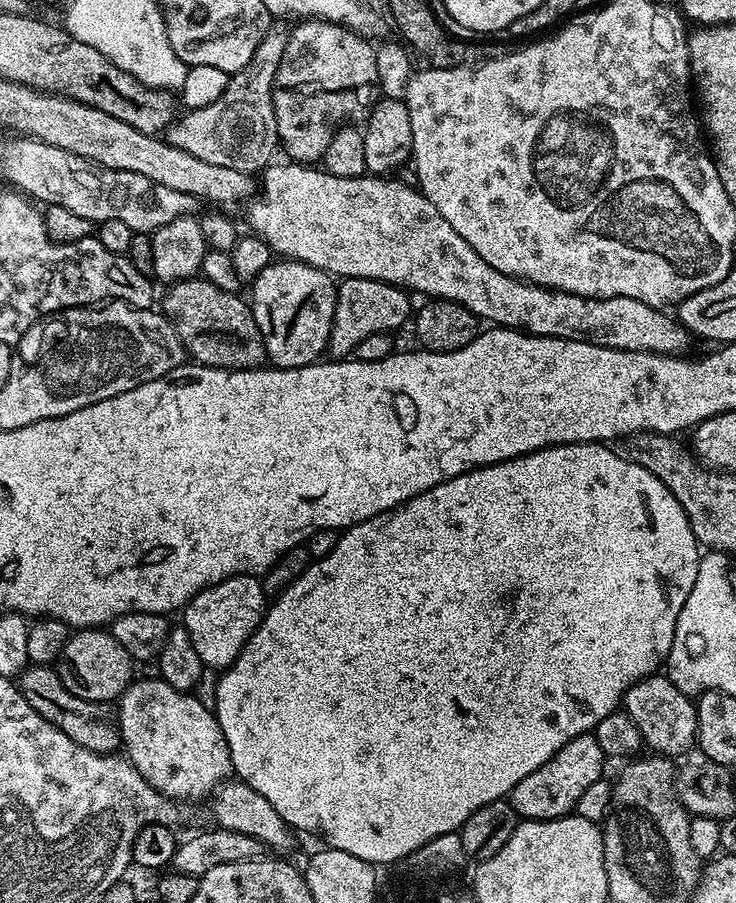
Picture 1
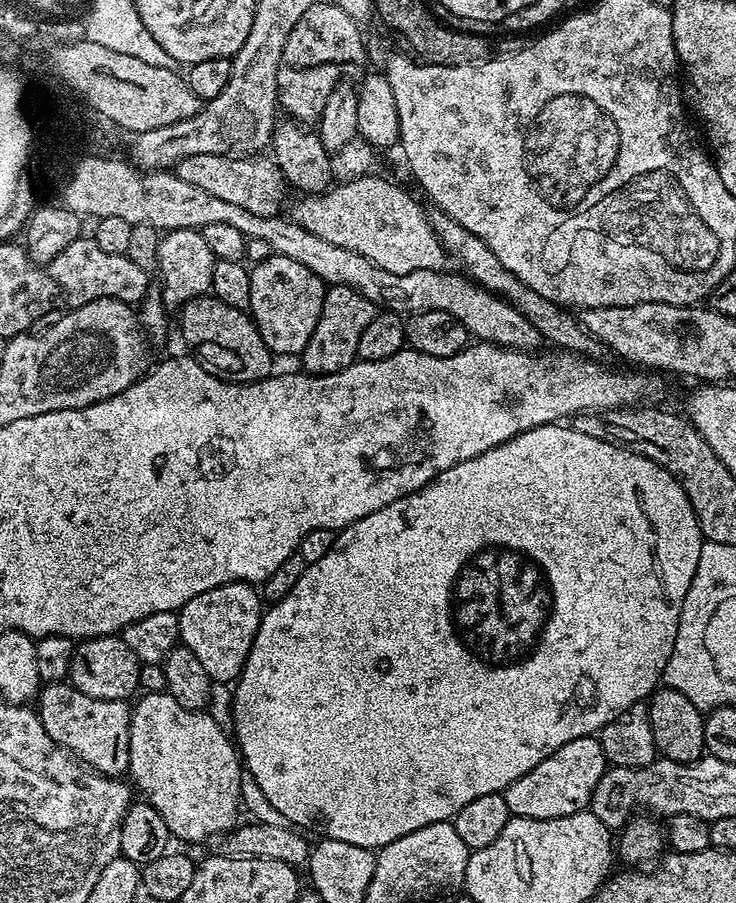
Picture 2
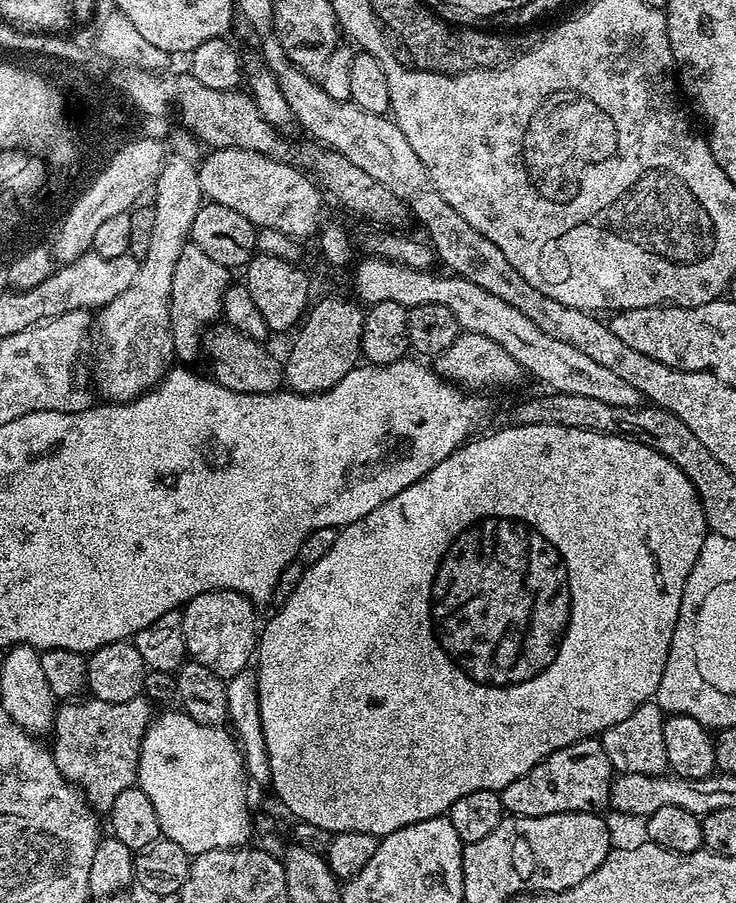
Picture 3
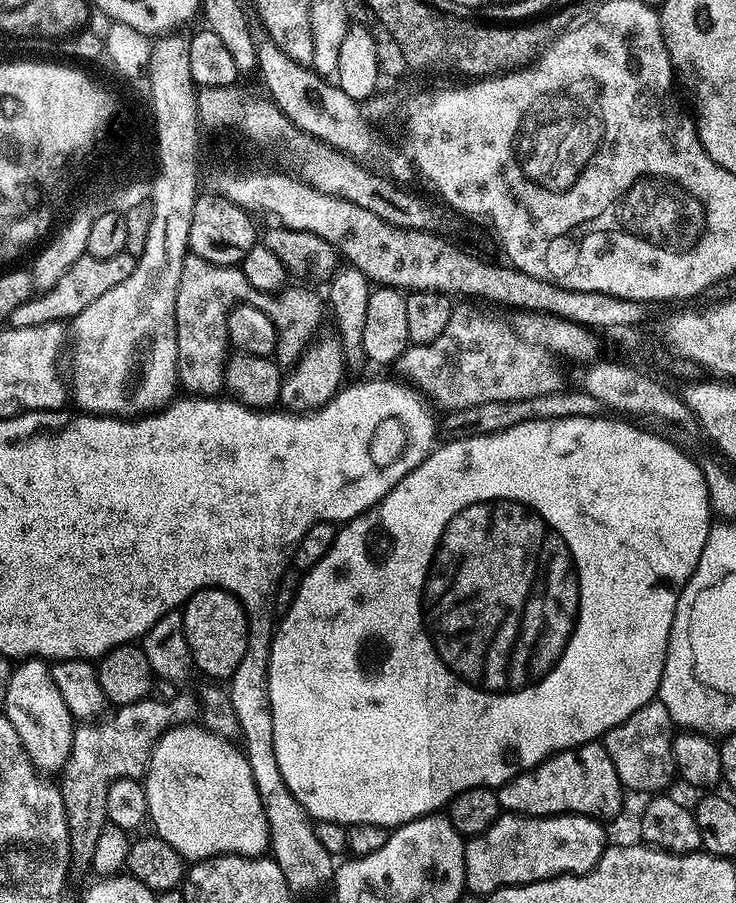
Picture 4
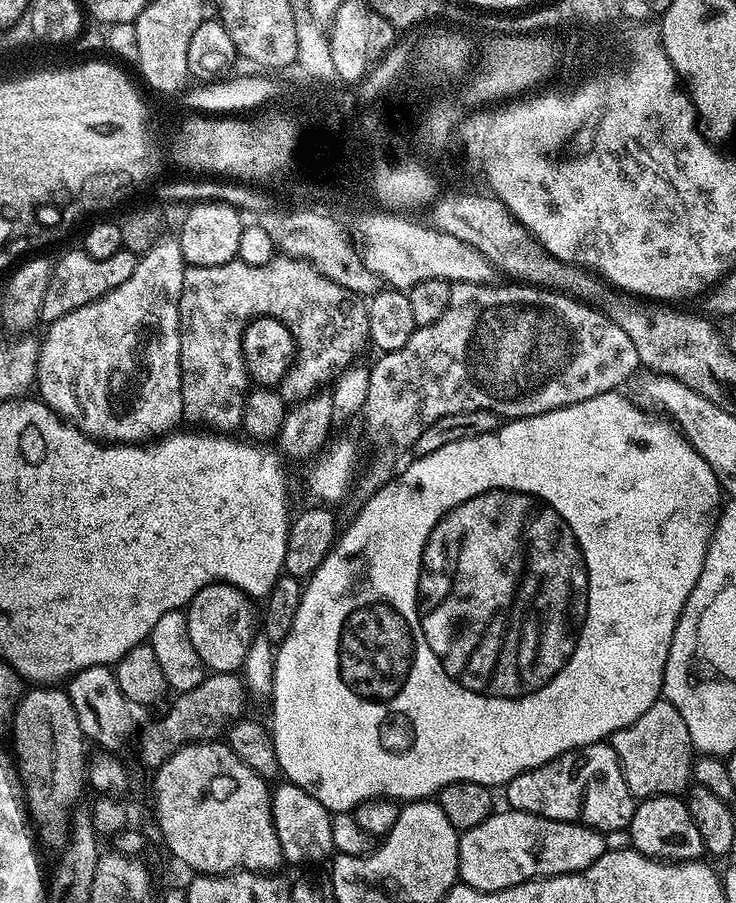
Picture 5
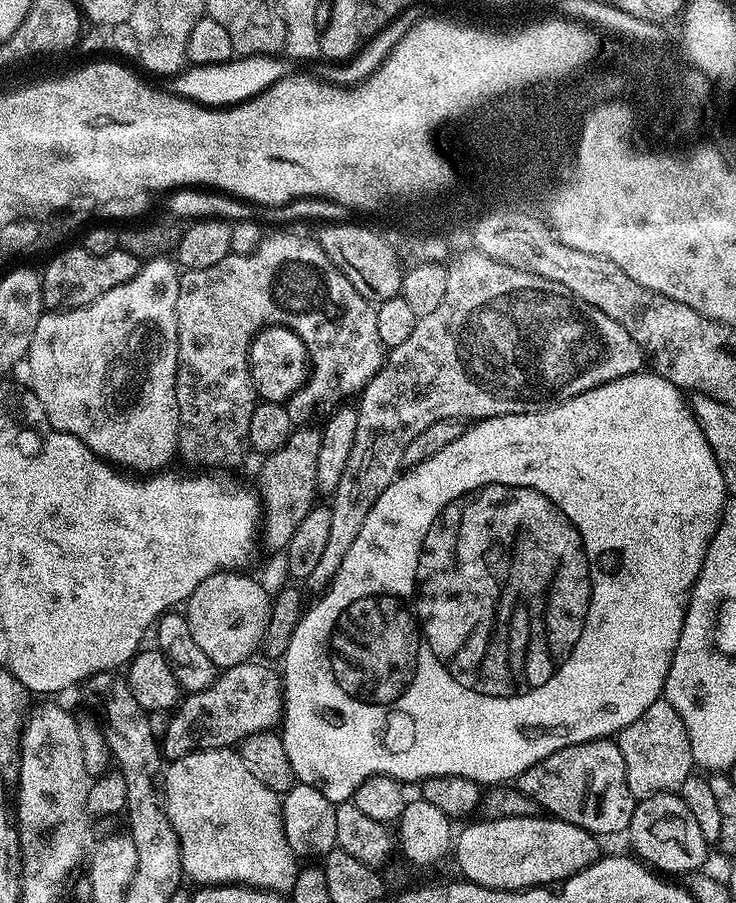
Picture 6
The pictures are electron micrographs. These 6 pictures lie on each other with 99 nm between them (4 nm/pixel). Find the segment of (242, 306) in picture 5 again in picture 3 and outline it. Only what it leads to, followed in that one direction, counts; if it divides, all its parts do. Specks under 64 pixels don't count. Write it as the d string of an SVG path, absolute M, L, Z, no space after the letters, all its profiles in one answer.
M191 242L185 243L178 262L174 265L174 278L170 278L170 330L172 331L172 351L181 365L195 365L196 359L202 356L202 341L209 327L217 323L224 306L224 295L230 283L230 270L214 258L209 258L203 250Z

